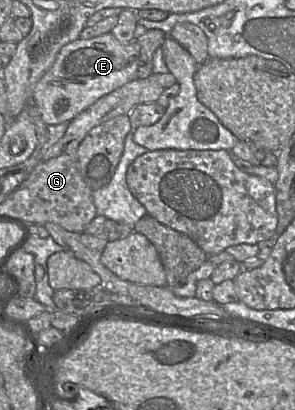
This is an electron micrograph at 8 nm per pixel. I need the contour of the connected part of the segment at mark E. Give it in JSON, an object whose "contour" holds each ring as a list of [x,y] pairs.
{"contour":[[[111,32],[90,39],[78,38],[60,49],[51,68],[35,85],[31,101],[39,108],[41,118],[46,124],[70,122],[100,97],[137,79],[138,64],[139,48],[134,41],[122,43]]]}

